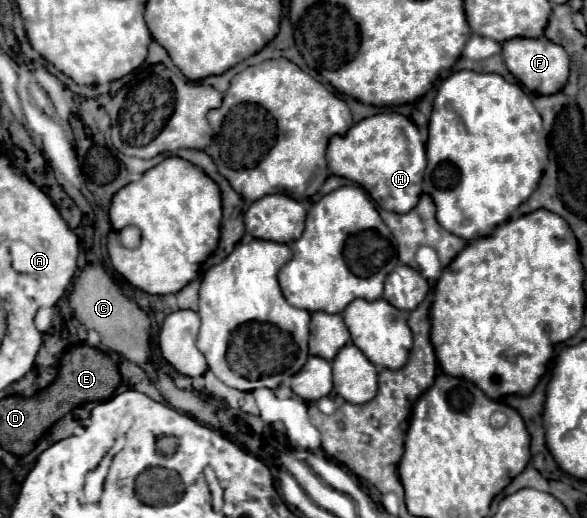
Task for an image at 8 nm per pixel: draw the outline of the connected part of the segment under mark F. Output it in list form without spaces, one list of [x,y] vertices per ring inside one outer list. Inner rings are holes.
[[[516,37],[512,41],[504,41],[502,57],[504,57],[508,71],[532,93],[538,93],[538,95],[558,93],[568,79],[568,65],[570,65],[568,53],[560,45],[552,43],[546,37],[538,37],[538,39]]]

